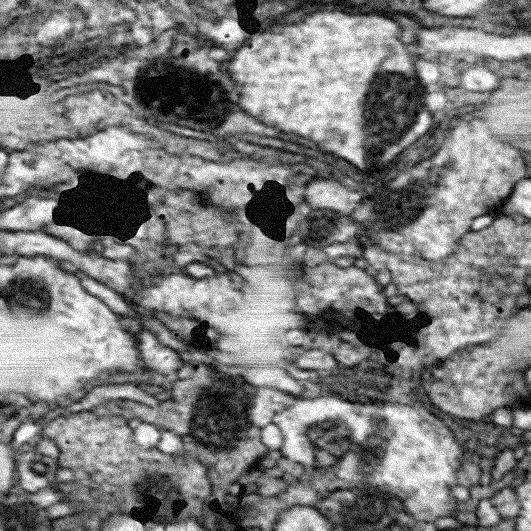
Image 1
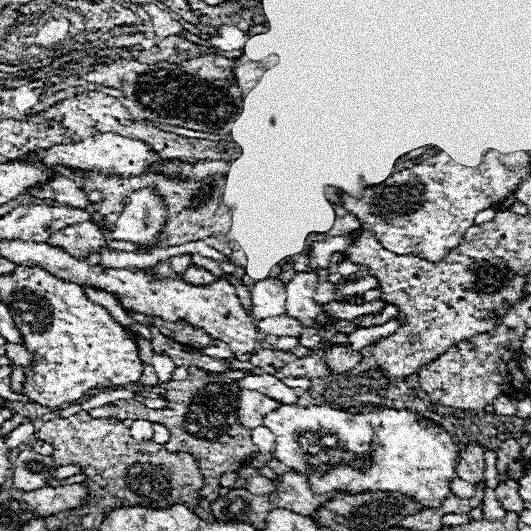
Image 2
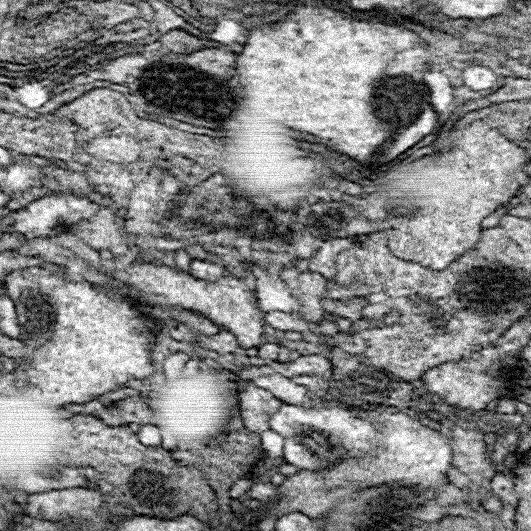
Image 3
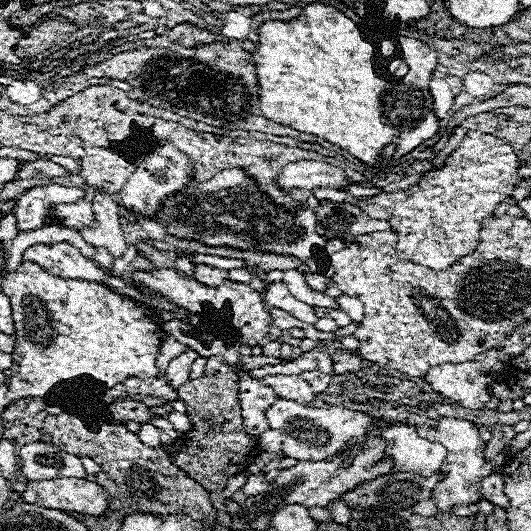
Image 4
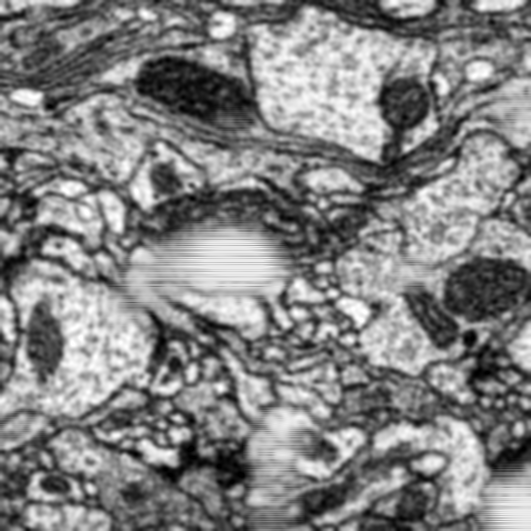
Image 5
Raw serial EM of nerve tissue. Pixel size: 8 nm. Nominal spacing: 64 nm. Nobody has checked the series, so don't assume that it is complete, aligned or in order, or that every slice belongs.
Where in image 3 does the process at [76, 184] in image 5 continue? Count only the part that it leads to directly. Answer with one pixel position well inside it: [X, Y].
[44, 217]

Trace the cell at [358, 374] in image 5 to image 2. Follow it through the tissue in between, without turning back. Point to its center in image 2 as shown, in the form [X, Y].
[340, 360]

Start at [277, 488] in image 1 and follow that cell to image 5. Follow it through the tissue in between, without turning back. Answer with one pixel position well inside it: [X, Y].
[260, 498]

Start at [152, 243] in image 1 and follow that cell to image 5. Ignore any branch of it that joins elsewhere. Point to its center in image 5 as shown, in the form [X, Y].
[169, 176]

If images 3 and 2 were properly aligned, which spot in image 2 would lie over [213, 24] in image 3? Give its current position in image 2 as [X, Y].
[213, 30]

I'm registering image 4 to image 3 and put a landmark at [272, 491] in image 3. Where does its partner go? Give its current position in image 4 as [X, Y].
[269, 486]

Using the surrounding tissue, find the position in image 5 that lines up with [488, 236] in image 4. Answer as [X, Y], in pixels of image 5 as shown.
[483, 236]

